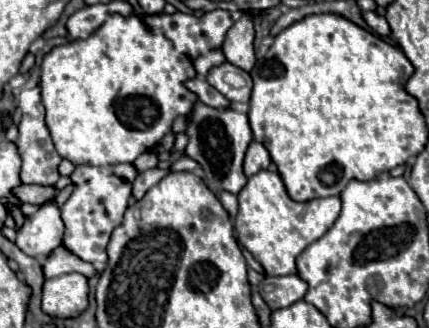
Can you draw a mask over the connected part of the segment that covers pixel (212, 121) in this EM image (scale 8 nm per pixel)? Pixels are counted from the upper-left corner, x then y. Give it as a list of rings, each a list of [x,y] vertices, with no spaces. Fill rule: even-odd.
[[[195,102],[191,112],[187,114],[187,130],[189,142],[185,146],[185,156],[195,160],[203,170],[203,182],[207,188],[219,196],[221,192],[239,194],[245,186],[247,178],[243,174],[243,156],[253,140],[253,132],[247,122],[247,114],[237,112],[235,108],[207,108],[201,102]]]

